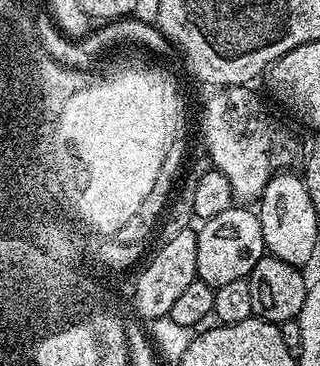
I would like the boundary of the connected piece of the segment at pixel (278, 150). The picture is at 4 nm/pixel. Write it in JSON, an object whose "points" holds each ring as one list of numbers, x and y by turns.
{"points":[[223,87,210,93,210,96,202,103,202,112,198,115,198,135,202,138,202,147,210,158,209,166,226,179,226,185,235,200,250,205,261,200,266,187,275,179,289,172,289,167,299,162,300,143,294,140,294,135,270,112,270,107,257,95,245,87]]}

